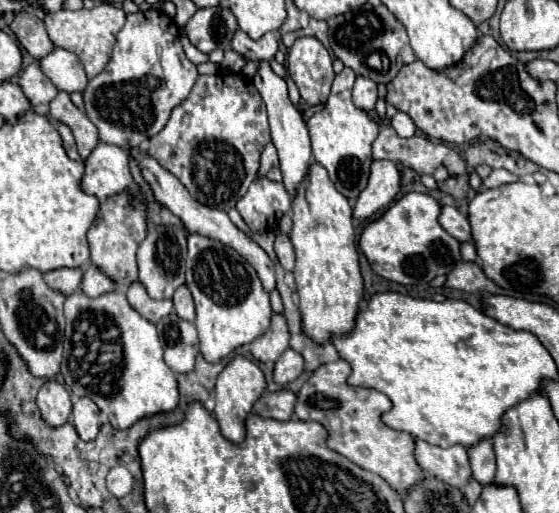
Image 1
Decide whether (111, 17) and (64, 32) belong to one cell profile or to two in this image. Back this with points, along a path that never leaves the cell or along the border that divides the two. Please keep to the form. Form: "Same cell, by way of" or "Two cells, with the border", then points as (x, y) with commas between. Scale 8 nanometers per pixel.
Same cell, by way of (96, 29)

